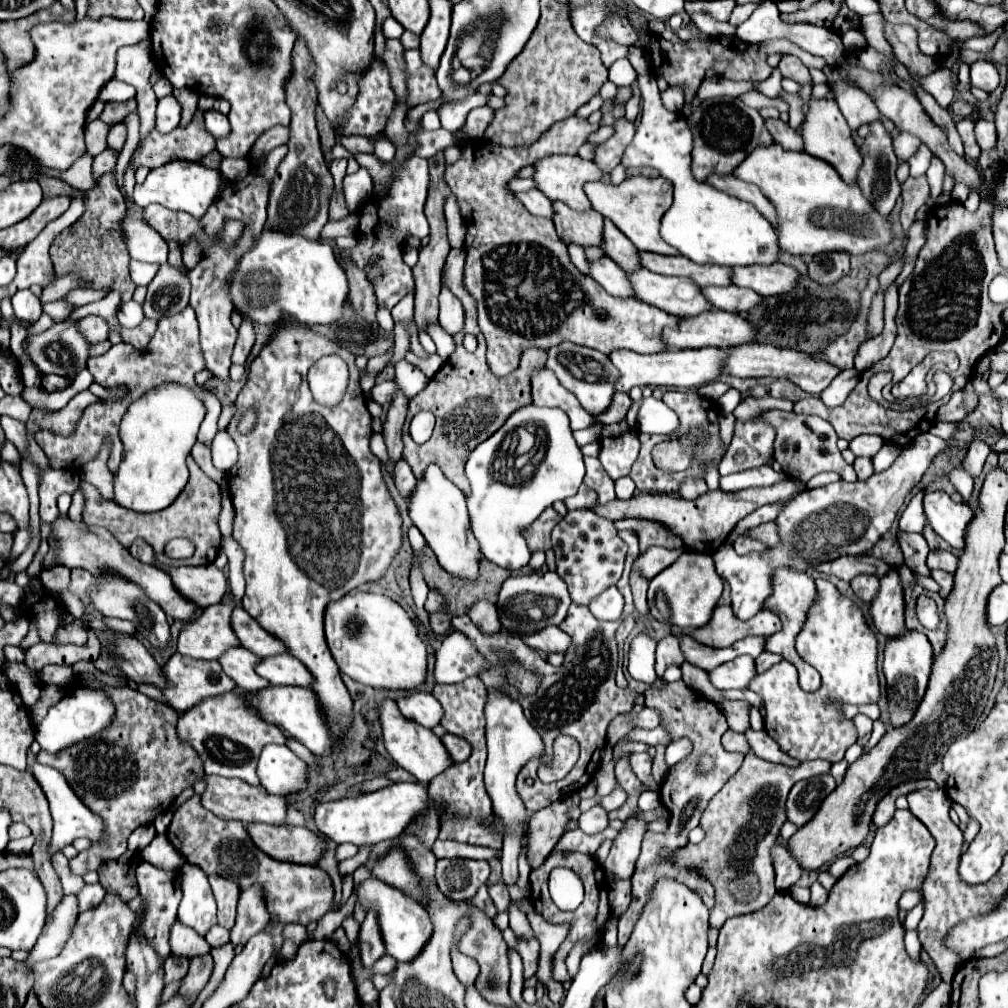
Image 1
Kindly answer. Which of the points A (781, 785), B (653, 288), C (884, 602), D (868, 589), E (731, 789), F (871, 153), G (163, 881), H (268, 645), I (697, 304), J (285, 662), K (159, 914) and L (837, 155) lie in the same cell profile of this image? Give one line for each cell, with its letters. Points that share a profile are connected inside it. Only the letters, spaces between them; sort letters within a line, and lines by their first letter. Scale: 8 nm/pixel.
A E
B I
C
D
F
G K
H
J
L

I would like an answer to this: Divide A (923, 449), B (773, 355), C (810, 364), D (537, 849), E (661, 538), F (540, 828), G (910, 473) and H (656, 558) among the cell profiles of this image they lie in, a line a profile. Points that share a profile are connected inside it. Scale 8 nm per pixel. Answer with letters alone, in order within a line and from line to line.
A G
B C
D F
E
H

